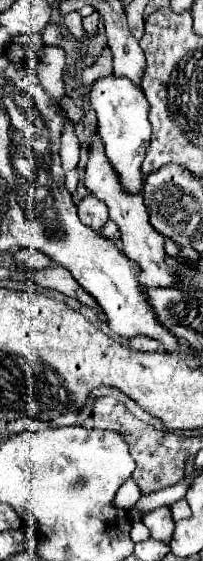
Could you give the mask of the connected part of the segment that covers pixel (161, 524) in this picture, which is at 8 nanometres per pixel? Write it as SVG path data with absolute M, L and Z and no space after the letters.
M159 506L159 508L151 510L151 512L143 518L143 524L149 528L151 538L157 538L159 542L169 544L175 522L173 522L171 512L169 512L169 508L167 508L167 506Z

